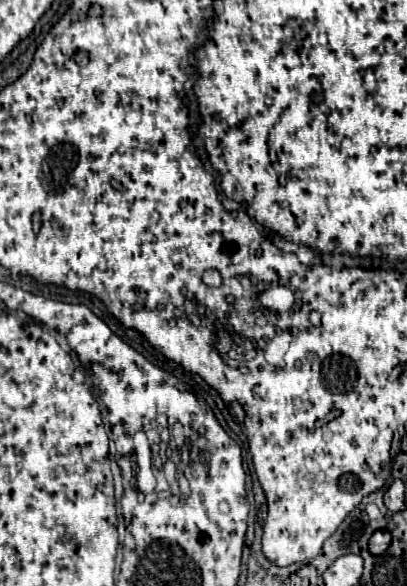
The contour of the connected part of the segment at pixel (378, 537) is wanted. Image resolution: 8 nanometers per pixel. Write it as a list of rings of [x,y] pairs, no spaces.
[[[376,531],[370,537],[370,553],[372,555],[382,555],[390,545],[390,533],[388,531]]]

